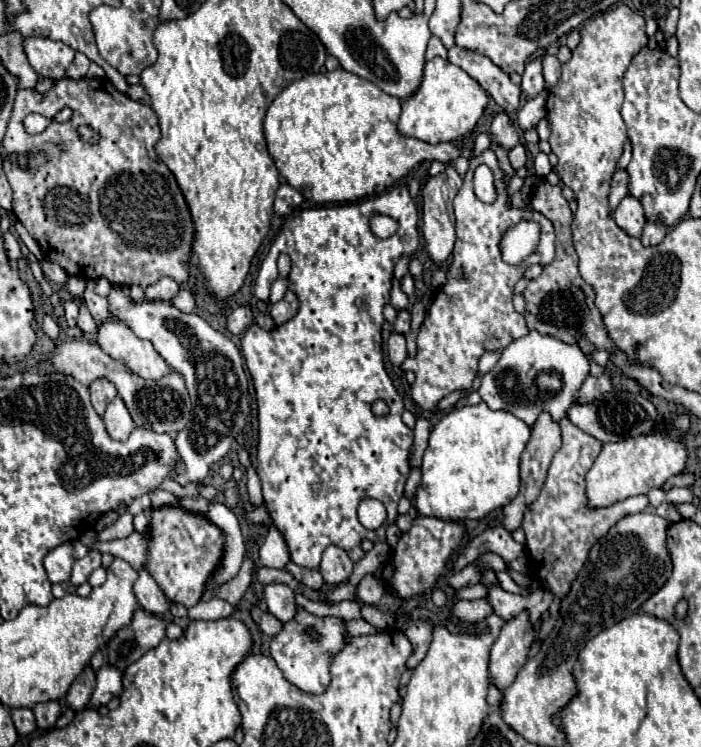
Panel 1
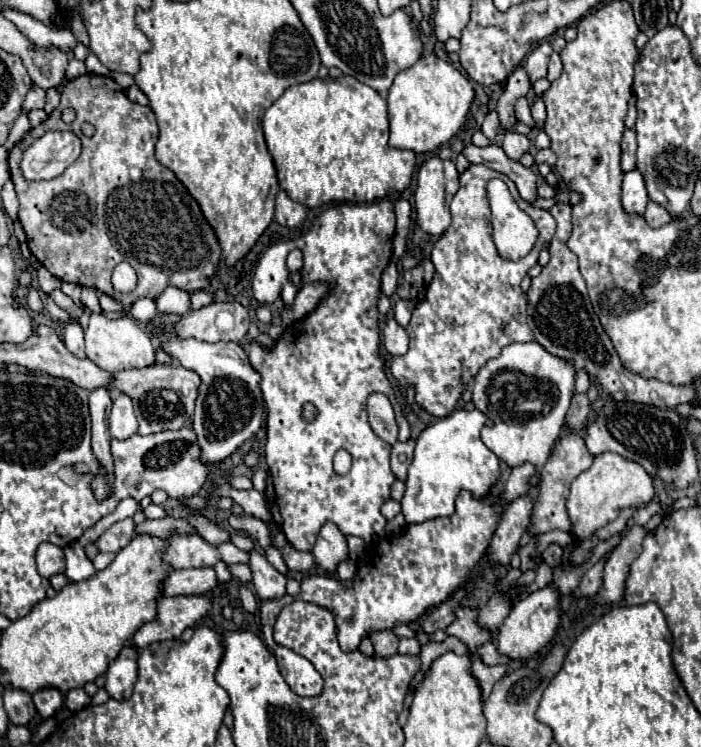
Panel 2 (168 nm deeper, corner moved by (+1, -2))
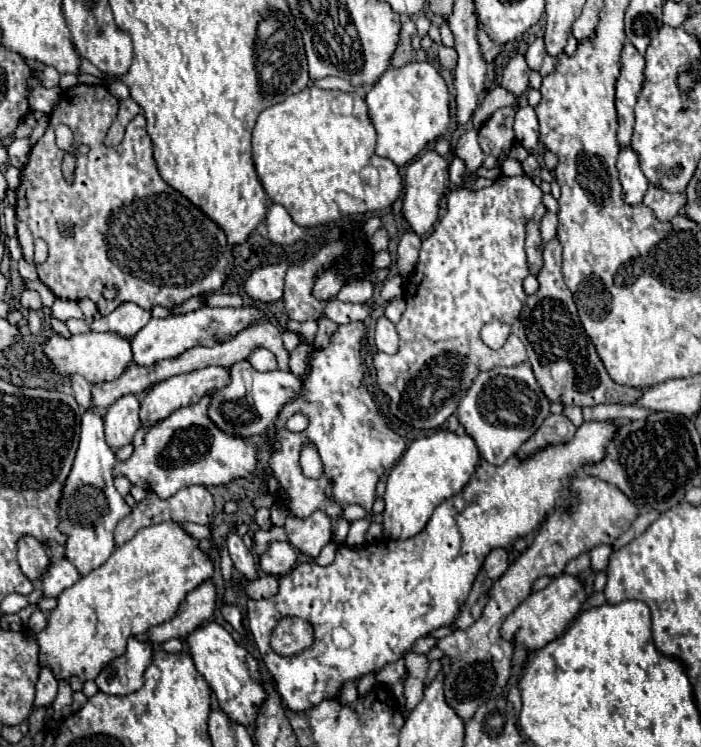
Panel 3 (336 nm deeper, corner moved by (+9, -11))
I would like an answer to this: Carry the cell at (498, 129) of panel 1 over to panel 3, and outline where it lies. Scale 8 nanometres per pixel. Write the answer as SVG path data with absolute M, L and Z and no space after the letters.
M515 54L509 58L505 70L503 70L503 80L501 84L513 92L513 94L523 94L529 86L529 66L525 62L525 56L523 54Z

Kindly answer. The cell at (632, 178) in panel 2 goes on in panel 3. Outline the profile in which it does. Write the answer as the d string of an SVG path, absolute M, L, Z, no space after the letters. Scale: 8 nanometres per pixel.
M625 146L619 150L617 170L619 170L621 186L623 186L623 200L627 200L627 204L641 204L641 200L647 192L649 180L645 178L643 170L639 166L637 152L631 146Z

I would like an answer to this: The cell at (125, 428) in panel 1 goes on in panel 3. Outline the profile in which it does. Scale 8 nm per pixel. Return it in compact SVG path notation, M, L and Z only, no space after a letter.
M135 394L121 396L115 404L111 404L105 412L105 438L113 450L119 450L125 444L133 442L139 420L139 400Z

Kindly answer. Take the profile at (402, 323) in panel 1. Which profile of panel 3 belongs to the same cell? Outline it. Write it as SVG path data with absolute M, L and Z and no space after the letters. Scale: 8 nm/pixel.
M393 298L393 300L387 304L387 308L385 308L385 316L387 316L393 324L397 324L399 318L401 318L401 314L403 314L403 310L405 310L405 300L403 300L403 298Z

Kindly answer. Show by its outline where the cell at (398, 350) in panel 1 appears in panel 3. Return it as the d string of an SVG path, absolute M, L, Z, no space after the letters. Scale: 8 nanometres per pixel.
M381 316L377 318L377 326L375 326L375 344L377 344L377 350L381 352L397 352L397 344L399 344L399 336L397 336L397 330L395 330L395 324Z

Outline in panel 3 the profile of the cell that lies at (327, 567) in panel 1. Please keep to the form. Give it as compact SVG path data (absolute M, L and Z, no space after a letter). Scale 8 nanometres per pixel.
M315 510L307 518L297 518L293 514L287 514L283 528L289 536L289 542L295 548L299 548L309 558L315 558L321 552L321 548L331 540L333 522L323 510Z

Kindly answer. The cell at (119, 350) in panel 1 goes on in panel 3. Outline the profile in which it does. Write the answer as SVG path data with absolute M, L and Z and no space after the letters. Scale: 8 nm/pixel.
M89 332L77 334L71 338L63 338L59 334L51 334L51 338L43 346L43 364L57 376L69 378L73 374L81 374L89 384L97 382L111 382L117 380L131 362L131 346L129 340L119 338L117 334L105 332Z

